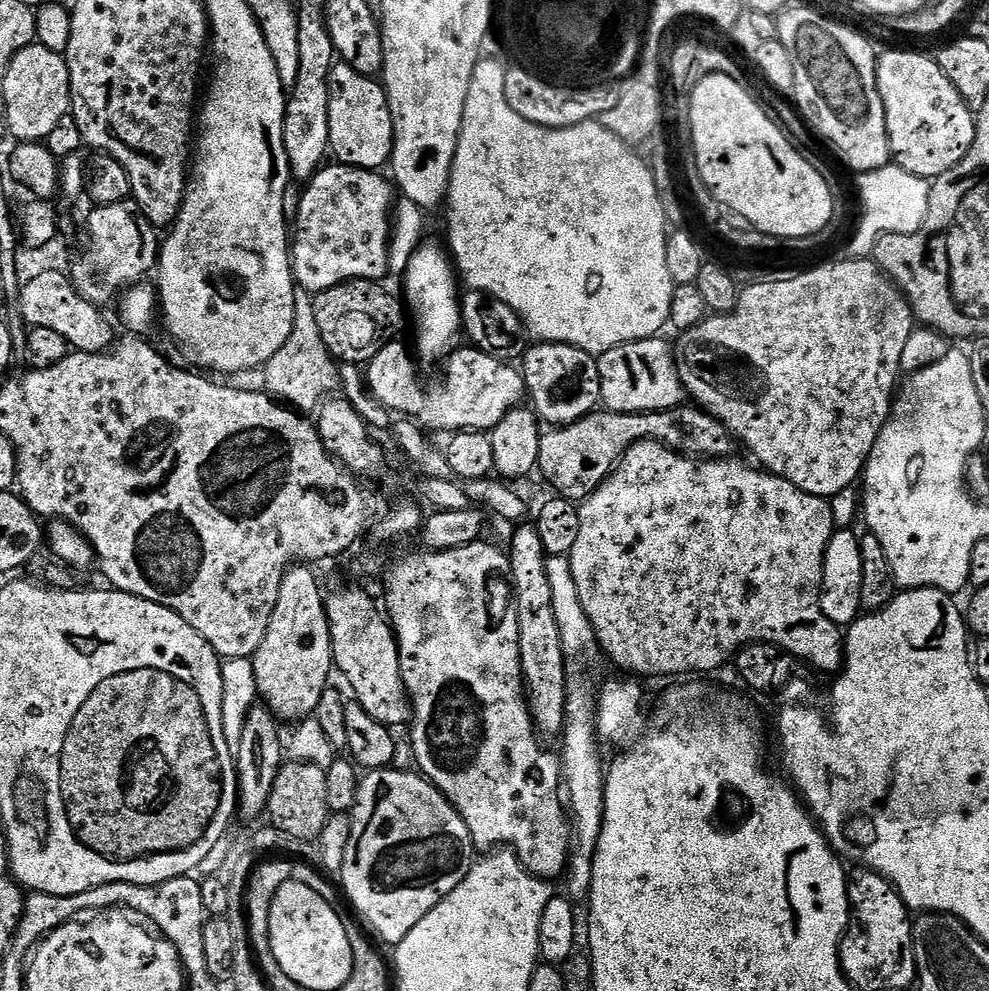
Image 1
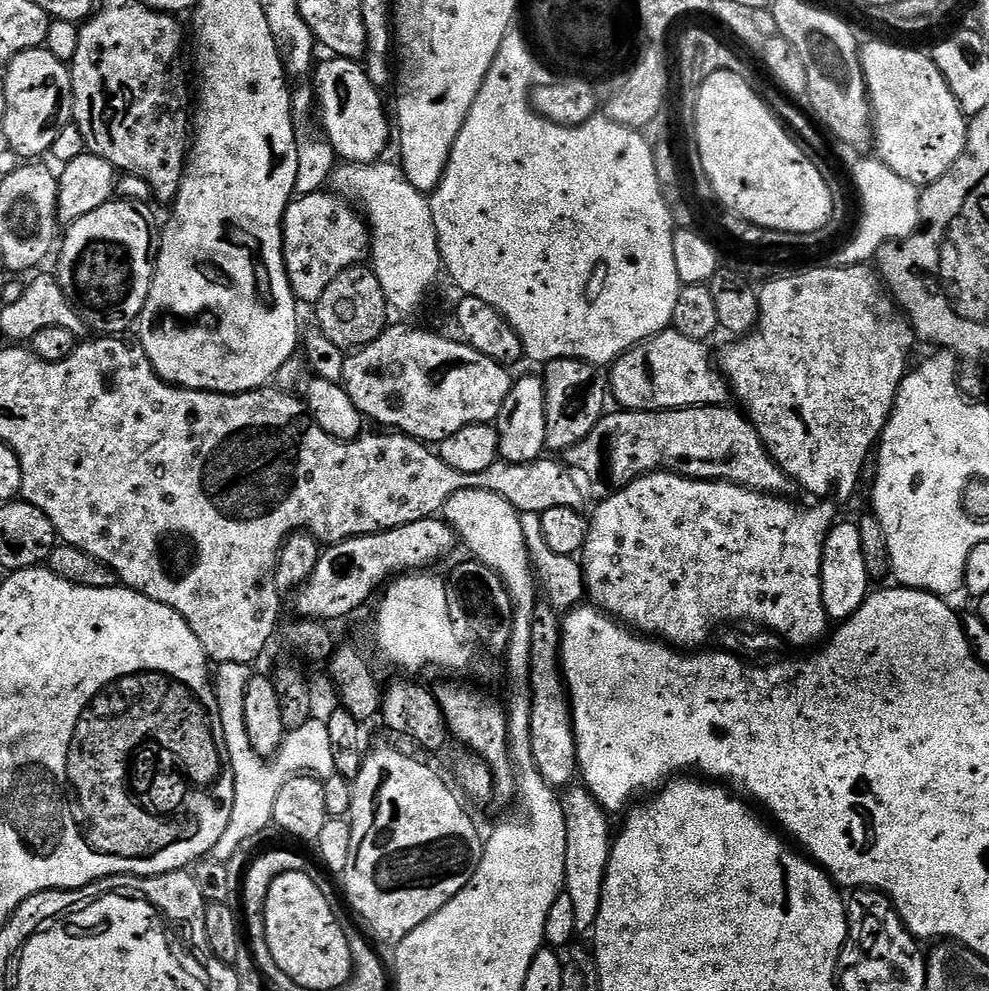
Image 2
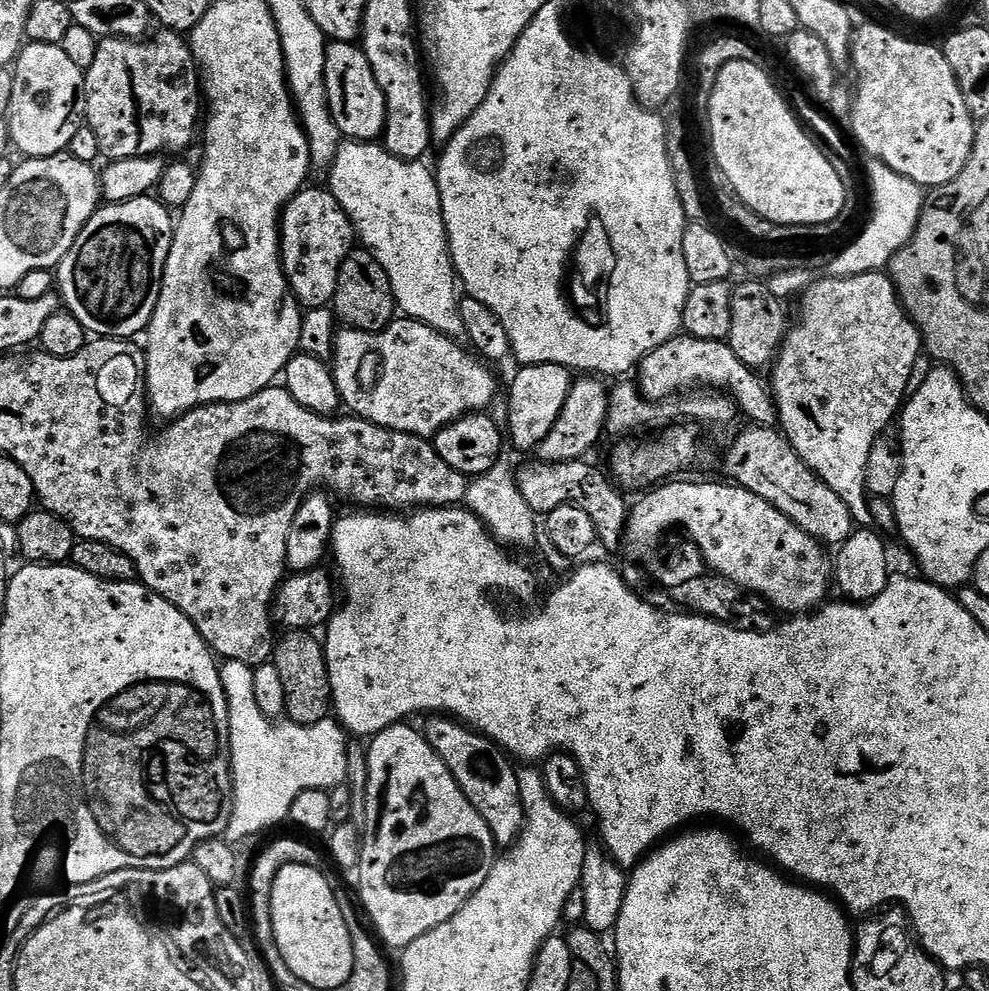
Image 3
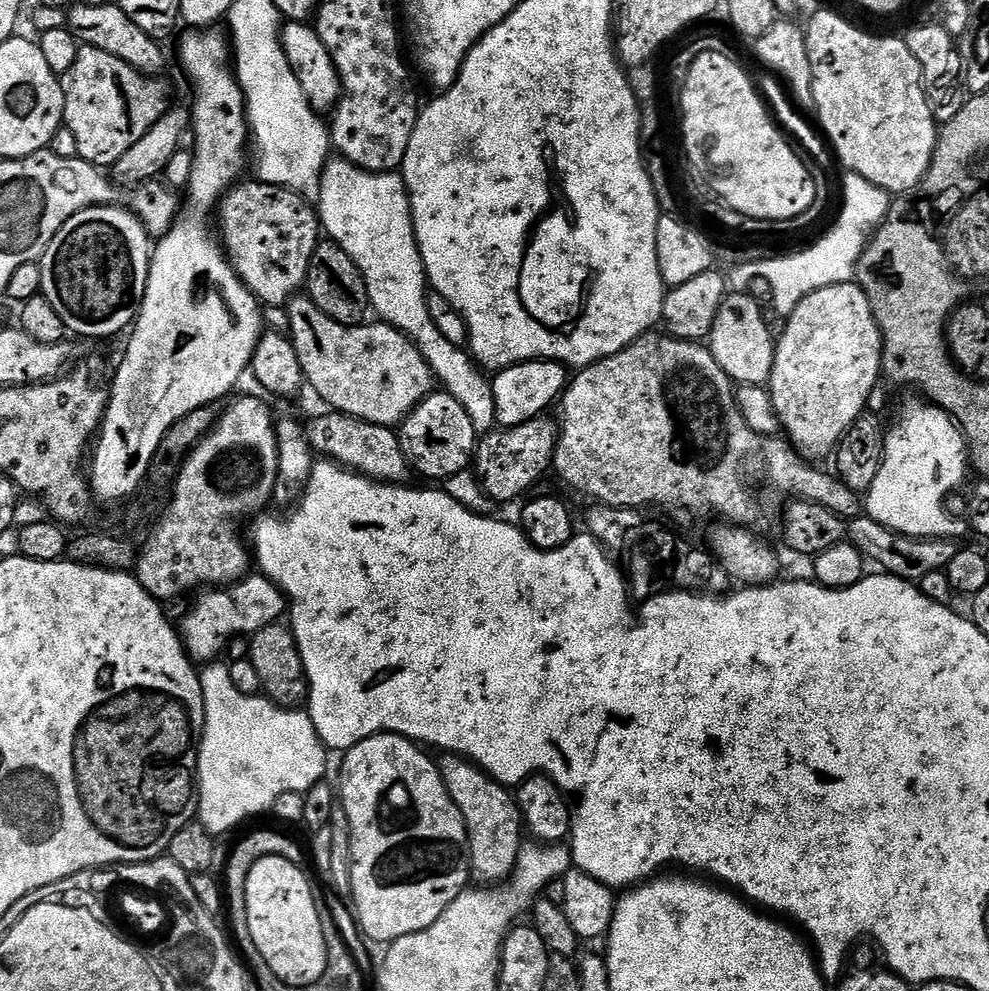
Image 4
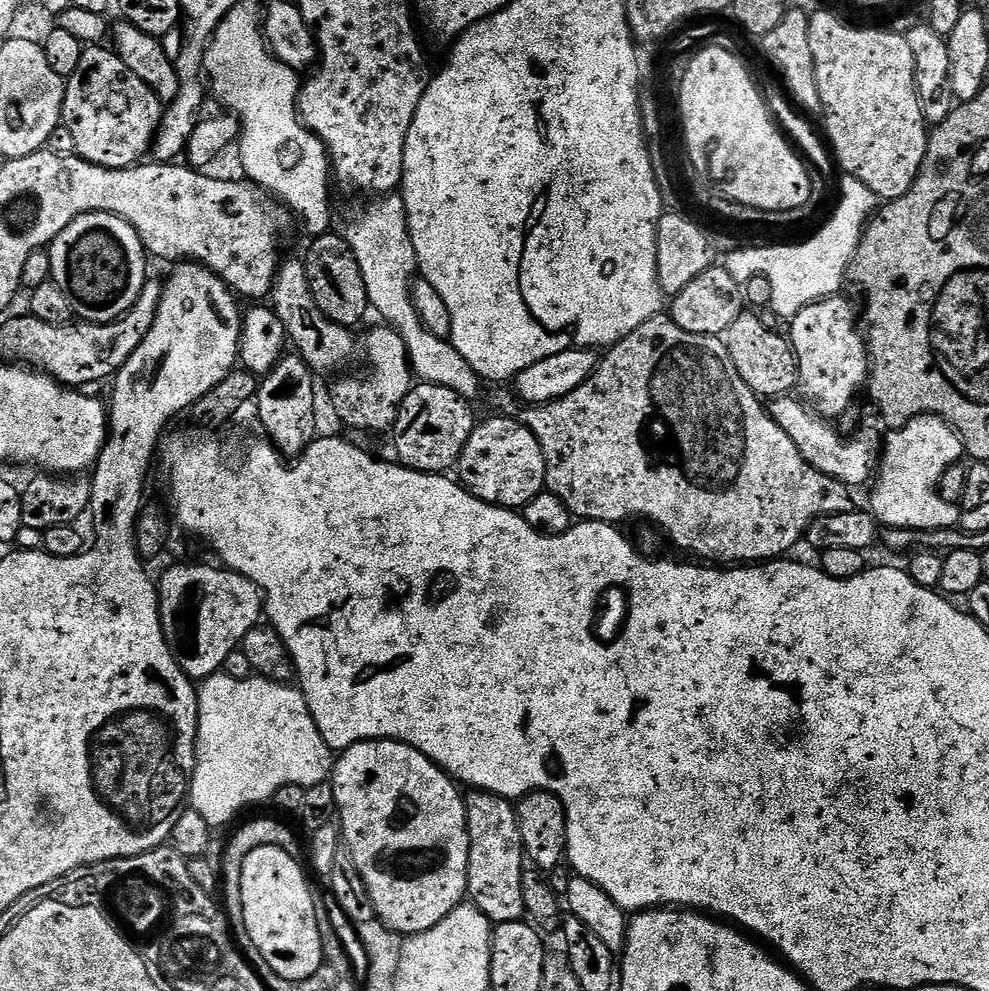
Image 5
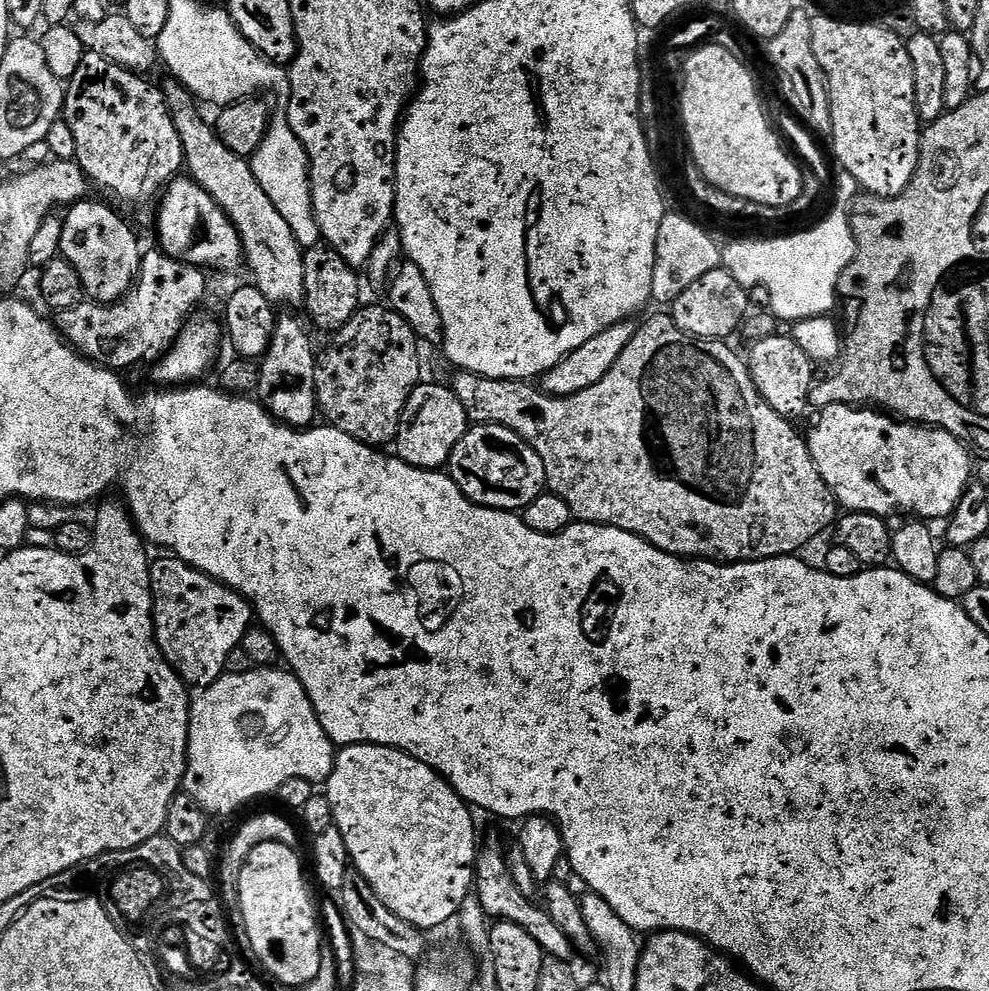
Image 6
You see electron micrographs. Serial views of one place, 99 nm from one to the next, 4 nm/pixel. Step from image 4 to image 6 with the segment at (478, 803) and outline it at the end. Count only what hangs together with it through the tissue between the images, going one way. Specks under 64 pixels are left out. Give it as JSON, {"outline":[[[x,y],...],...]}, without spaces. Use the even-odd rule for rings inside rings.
{"outline":[[[488,844],[485,848],[483,845],[476,853],[474,895],[480,900],[481,906],[484,907],[489,917],[497,921],[509,920],[522,926],[522,930],[526,930],[526,934],[530,934],[530,938],[534,938],[534,942],[538,942],[538,946],[548,956],[567,961],[568,955],[573,955],[574,949],[571,941],[558,928],[557,923],[551,920],[550,914],[539,903],[538,905],[532,904],[536,902],[533,902],[526,894],[522,894],[518,882],[514,882],[510,874],[505,849],[500,849],[496,844]]]}

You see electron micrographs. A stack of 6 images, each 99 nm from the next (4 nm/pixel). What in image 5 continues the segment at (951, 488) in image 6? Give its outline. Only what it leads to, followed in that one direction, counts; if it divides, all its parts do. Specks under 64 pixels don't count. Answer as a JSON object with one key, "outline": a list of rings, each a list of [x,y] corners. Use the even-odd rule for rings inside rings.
{"outline":[[[792,394],[775,397],[767,405],[767,409],[774,418],[774,422],[778,422],[778,426],[782,426],[782,430],[786,430],[786,434],[792,439],[794,446],[798,446],[798,454],[802,454],[804,461],[810,466],[814,466],[814,470],[849,486],[866,483],[868,475],[870,475],[870,480],[874,472],[871,446],[864,440],[844,440],[843,434],[835,432],[828,425],[831,423],[827,419],[816,415],[799,399],[796,401],[794,397],[795,395]]]}

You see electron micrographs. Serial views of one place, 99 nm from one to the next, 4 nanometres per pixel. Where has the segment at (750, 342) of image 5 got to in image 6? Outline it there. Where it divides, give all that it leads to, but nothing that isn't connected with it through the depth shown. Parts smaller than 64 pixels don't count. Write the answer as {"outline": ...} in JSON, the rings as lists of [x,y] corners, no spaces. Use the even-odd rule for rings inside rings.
{"outline":[[[791,335],[762,337],[749,352],[746,352],[746,363],[754,386],[778,415],[797,418],[796,416],[802,415],[804,411],[809,411],[808,395],[814,387],[814,361]]]}

